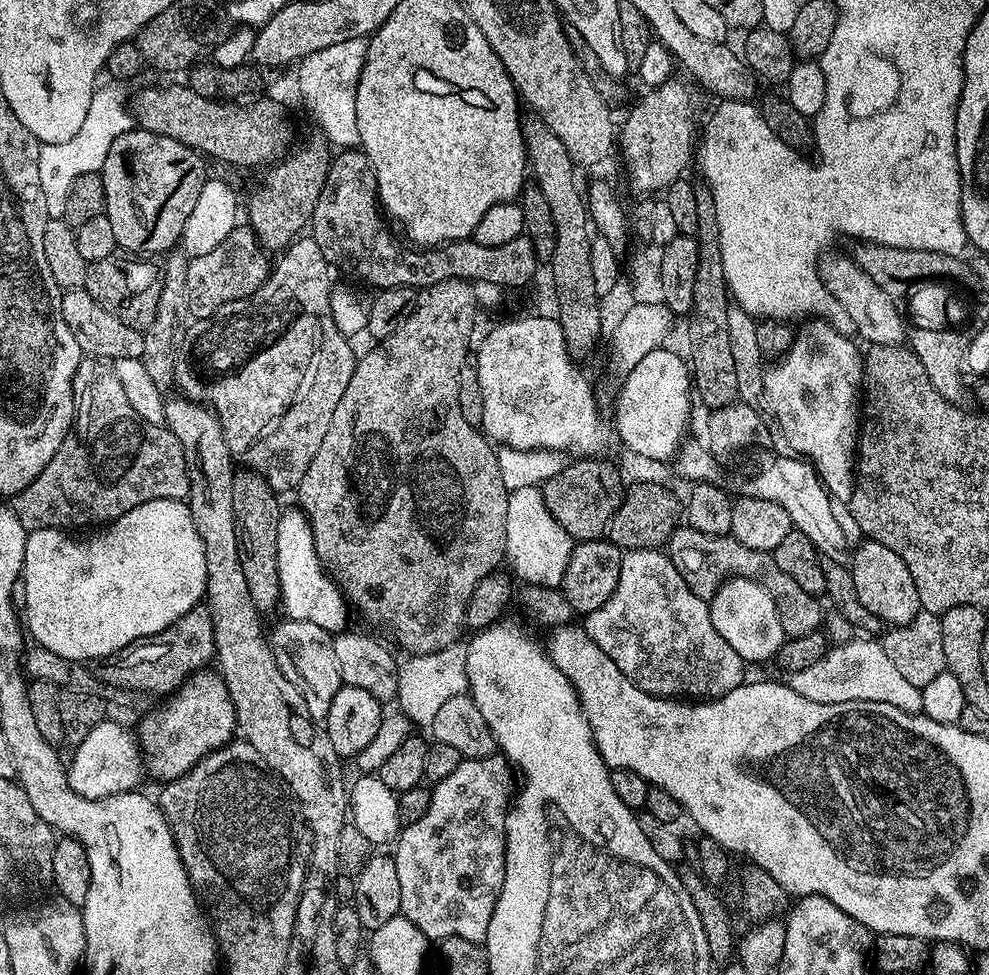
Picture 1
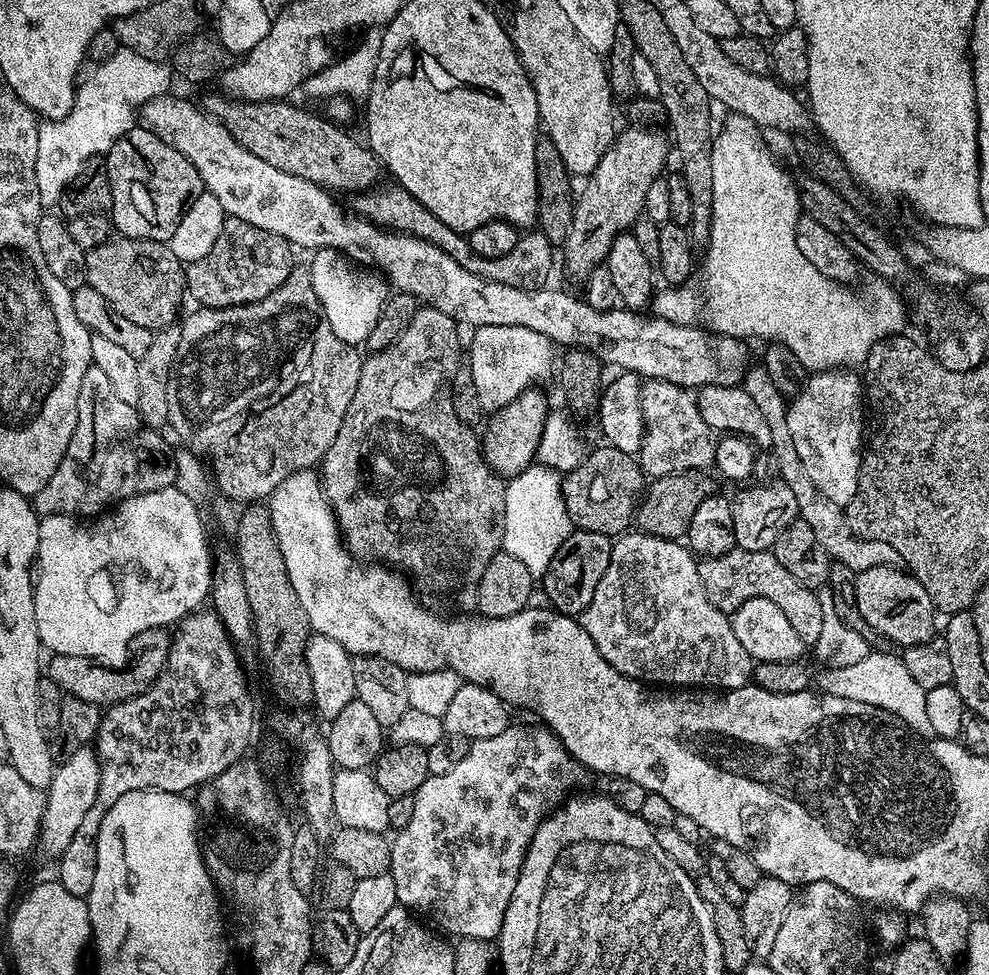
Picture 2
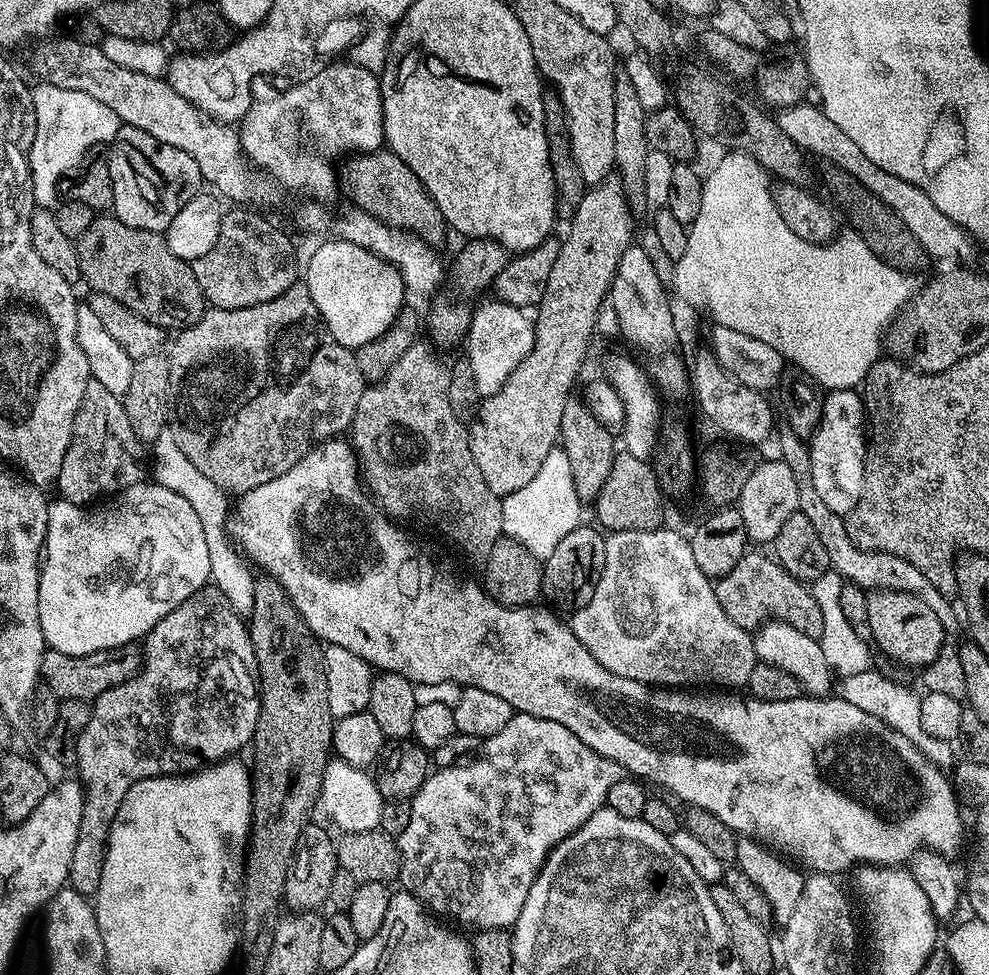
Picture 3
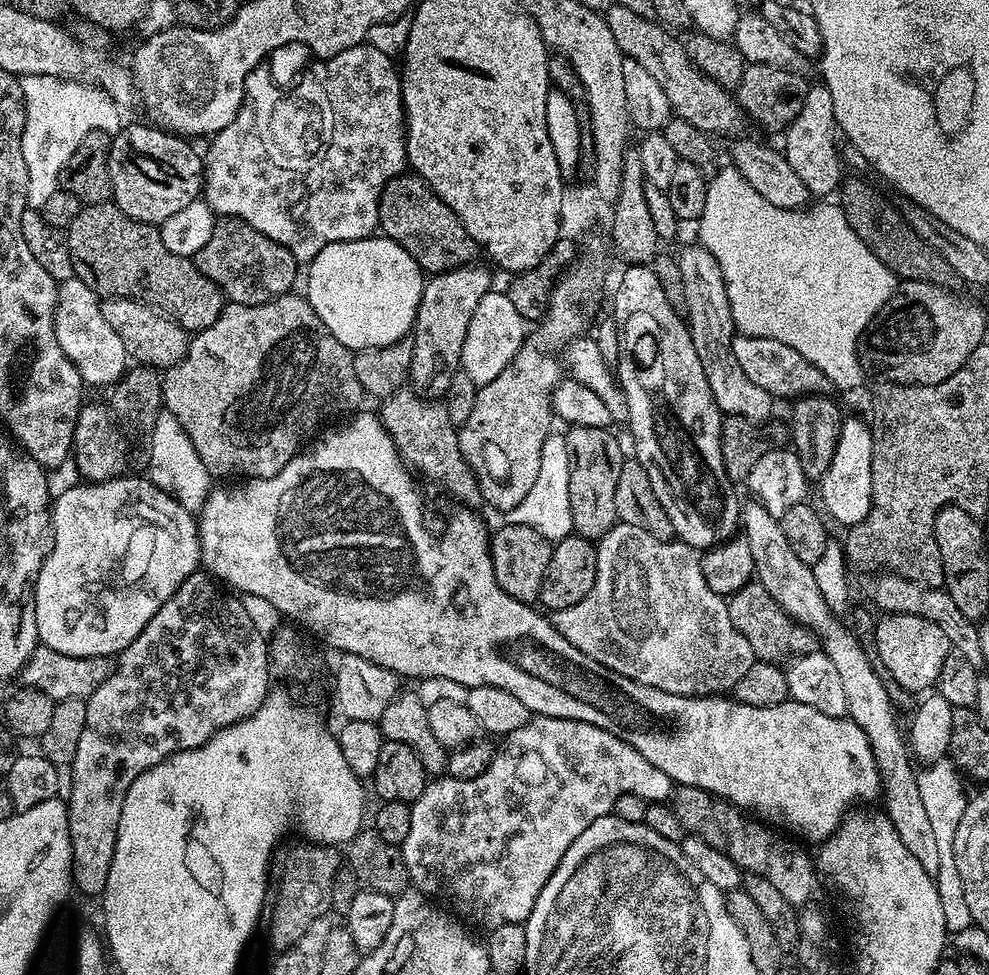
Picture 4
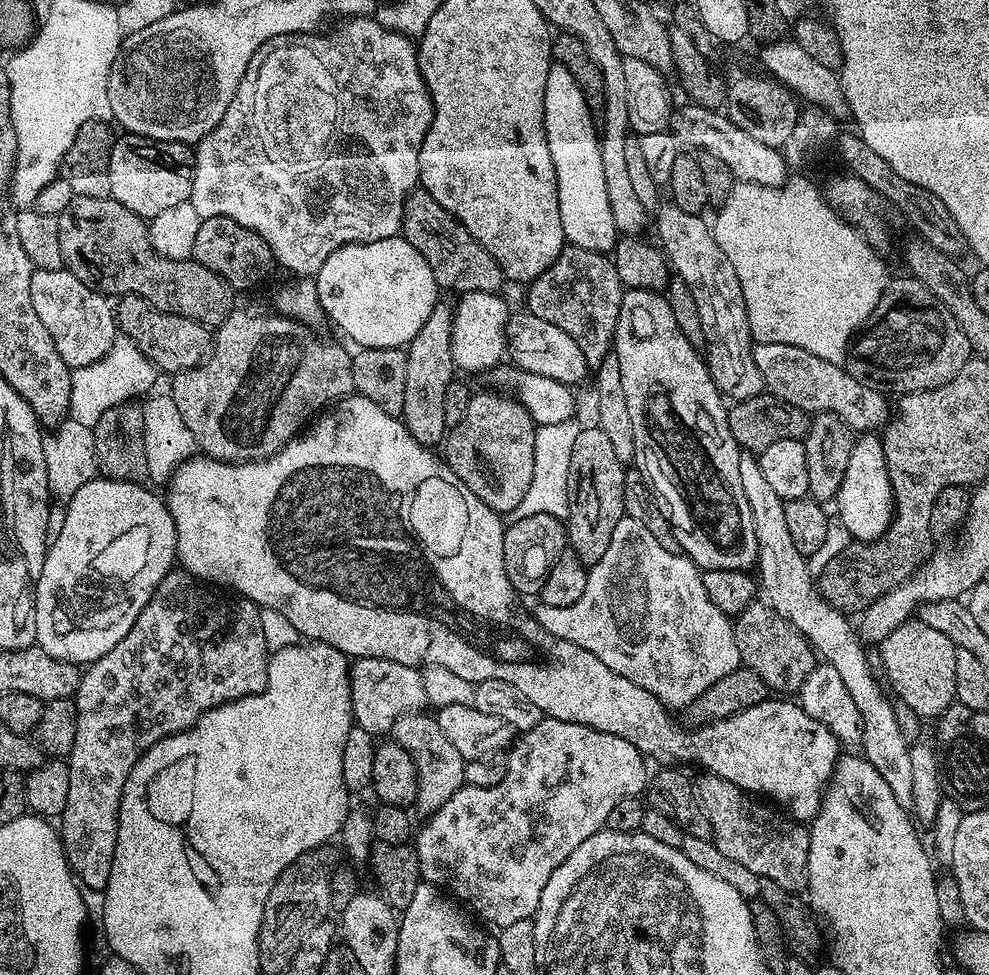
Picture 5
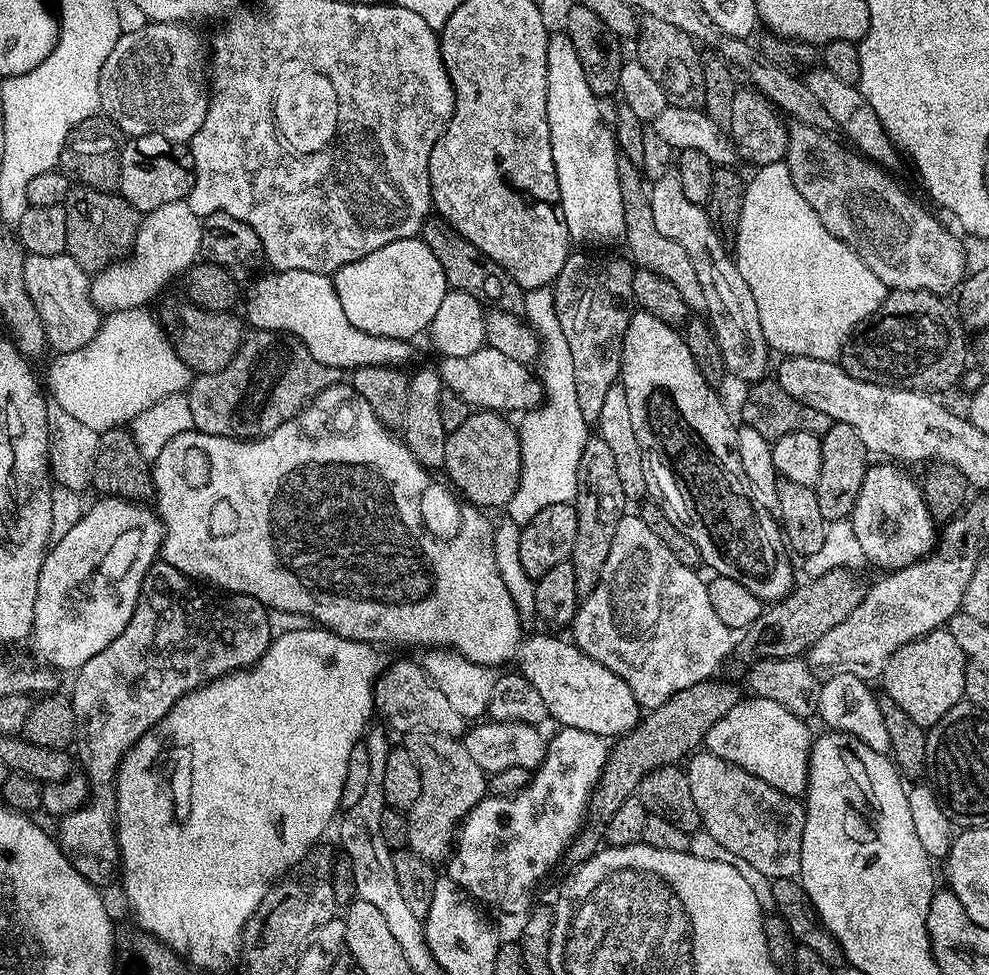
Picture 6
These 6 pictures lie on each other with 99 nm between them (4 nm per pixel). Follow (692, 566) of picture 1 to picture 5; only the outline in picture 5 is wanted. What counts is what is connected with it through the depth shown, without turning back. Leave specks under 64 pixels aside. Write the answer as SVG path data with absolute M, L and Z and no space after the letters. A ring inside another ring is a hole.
M753 602L746 606L746 610L734 617L732 629L740 651L741 665L754 670L754 674L758 674L758 678L762 678L773 693L799 693L802 682L806 682L806 678L816 669L818 656L808 639L787 620L781 620L767 602Z

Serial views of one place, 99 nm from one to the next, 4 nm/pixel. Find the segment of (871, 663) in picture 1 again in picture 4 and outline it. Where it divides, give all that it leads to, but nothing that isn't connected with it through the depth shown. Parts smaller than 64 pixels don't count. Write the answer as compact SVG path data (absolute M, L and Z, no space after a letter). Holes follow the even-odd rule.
M948 758L933 760L927 766L921 767L916 781L918 794L922 797L922 806L930 821L930 831L933 832L938 845L938 870L934 879L938 898L942 901L942 918L946 918L946 930L949 934L955 934L973 927L970 905L966 902L966 890L962 890L962 878L958 874L958 865L954 863L954 833L958 830L962 810L966 810L970 796L969 793L964 793L965 781L960 769Z

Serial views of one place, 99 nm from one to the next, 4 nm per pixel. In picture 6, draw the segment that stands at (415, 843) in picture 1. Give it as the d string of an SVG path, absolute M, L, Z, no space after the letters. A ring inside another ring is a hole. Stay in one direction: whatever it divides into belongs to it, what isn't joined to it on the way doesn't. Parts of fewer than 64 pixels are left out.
M561 727L556 731L560 732L554 733L552 740L550 736L544 749L542 762L531 773L528 784L522 791L513 796L485 795L483 800L479 800L479 802L469 810L467 816L464 817L458 829L458 835L454 840L454 847L451 849L450 855L446 860L446 865L448 864L448 872L446 872L447 879L453 880L461 890L467 892L473 900L479 902L481 905L487 906L489 909L491 909L490 907L497 908L500 912L509 912L510 915L517 916L517 918L523 917L525 913L533 907L534 901L532 901L532 891L539 886L540 880L547 878L548 871L550 871L551 868L559 862L559 860L562 860L562 857L567 853L568 845L580 835L582 829L585 827L586 821L584 821L584 816L586 820L592 803L592 792L596 788L596 784L600 780L602 770L608 761L610 744L605 737L599 736L598 734L590 734L586 730L578 730L577 728Z

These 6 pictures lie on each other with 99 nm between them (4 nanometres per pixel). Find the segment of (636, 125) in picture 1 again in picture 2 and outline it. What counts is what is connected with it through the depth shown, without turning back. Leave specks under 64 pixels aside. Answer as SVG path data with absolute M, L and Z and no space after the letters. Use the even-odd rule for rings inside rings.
M628 126L617 135L602 154L602 162L587 177L584 193L579 193L573 210L573 222L562 247L564 268L572 276L587 278L595 268L601 267L610 254L616 236L629 231L644 211L646 192L650 185L661 179L664 163L670 160L670 140L655 132L655 127Z

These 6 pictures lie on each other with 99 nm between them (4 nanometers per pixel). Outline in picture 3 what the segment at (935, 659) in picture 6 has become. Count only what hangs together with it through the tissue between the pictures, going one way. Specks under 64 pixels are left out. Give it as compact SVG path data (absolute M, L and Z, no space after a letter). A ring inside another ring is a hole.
M872 590L867 593L869 620L872 633L871 643L883 655L911 670L923 670L946 646L946 633L938 614L914 594L905 592L882 592Z

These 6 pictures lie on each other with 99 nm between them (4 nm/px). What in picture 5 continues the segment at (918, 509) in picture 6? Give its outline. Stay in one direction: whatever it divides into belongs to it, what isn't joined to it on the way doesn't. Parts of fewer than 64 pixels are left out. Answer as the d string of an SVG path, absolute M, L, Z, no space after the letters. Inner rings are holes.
M869 430L855 437L850 450L850 463L846 466L846 474L842 478L834 507L840 511L838 519L849 531L853 541L879 540L891 526L894 505L888 463L884 457L883 441L875 431Z

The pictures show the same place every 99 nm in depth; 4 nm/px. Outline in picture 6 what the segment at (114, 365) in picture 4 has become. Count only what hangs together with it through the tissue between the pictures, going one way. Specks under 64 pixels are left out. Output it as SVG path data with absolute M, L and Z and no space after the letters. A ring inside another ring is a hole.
M67 254L25 255L24 285L30 302L34 302L34 310L38 310L38 318L44 323L48 348L53 353L82 350L98 334L102 312L92 301L89 273L83 272L74 258Z

